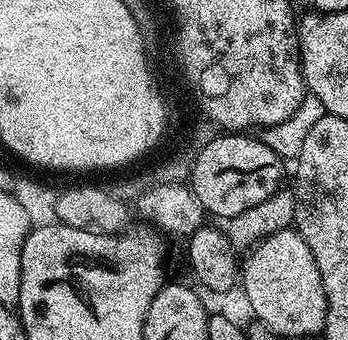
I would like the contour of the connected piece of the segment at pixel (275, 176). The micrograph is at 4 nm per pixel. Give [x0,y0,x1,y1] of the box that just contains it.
[190,134,285,218]

